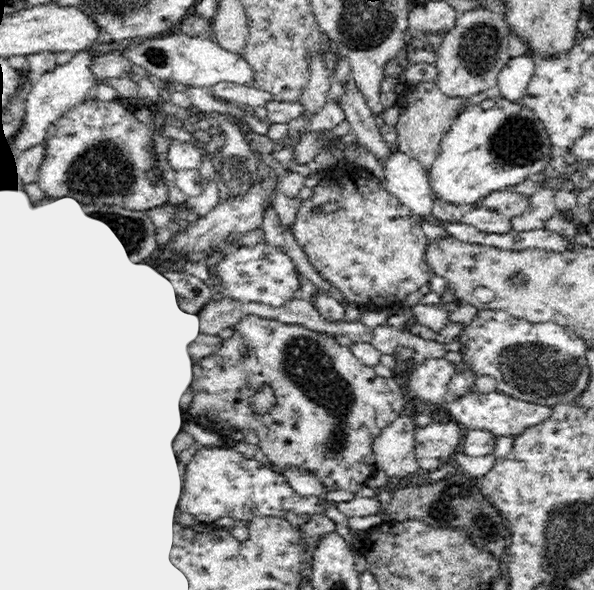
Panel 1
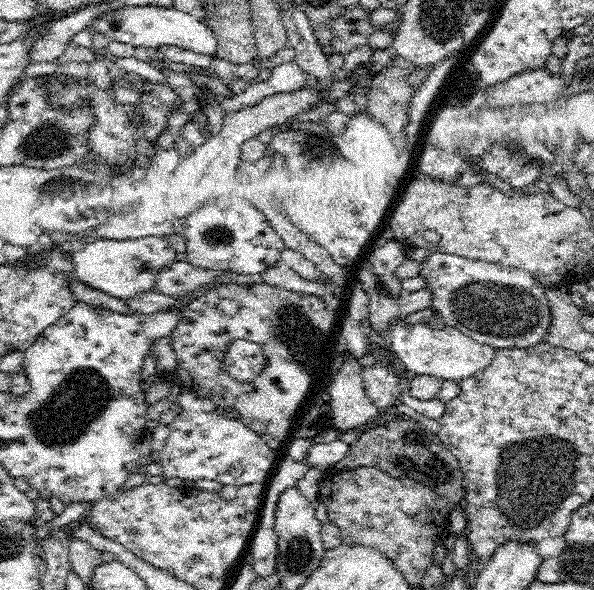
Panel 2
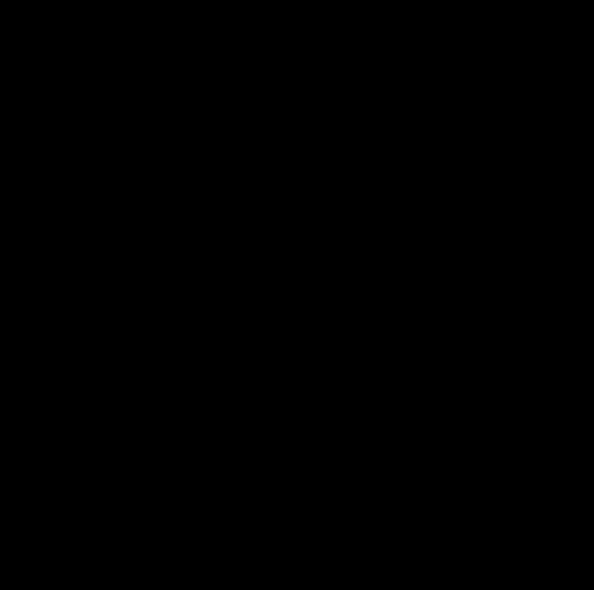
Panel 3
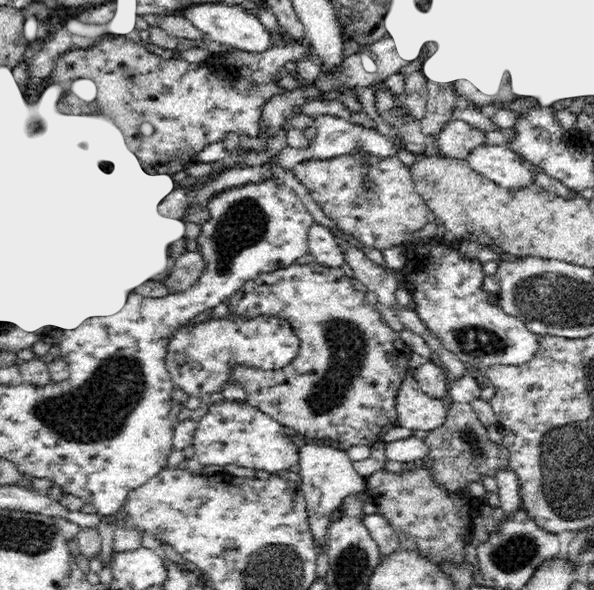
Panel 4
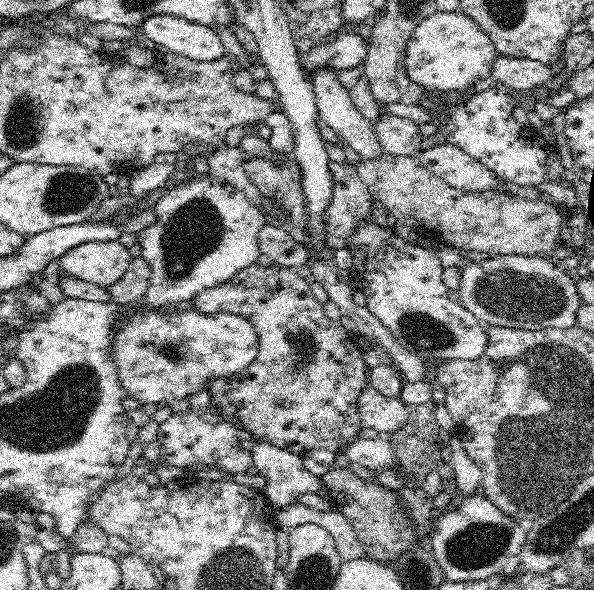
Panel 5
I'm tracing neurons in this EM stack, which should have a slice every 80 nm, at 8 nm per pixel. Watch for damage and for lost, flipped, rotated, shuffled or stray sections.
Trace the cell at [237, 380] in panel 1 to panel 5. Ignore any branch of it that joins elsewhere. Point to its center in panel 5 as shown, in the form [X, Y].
[302, 392]

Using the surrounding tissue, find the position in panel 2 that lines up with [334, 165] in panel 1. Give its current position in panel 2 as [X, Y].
[291, 126]

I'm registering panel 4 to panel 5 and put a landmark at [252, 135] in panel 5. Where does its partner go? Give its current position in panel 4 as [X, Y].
[304, 133]

